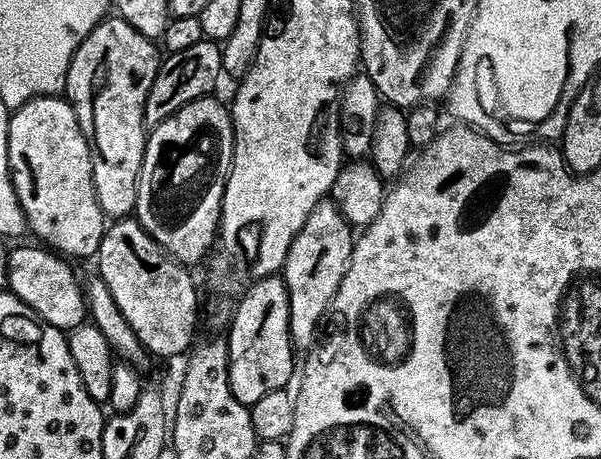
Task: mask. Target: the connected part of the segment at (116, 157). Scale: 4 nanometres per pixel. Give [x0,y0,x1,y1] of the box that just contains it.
[64,17,160,221]

